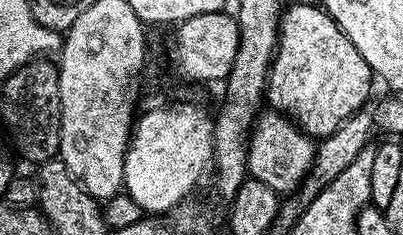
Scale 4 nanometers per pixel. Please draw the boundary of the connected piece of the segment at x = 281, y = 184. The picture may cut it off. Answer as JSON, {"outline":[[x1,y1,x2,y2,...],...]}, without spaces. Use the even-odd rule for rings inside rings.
{"outline":[[275,109,261,110,248,136,248,175,270,185,277,193,292,193,303,184,316,156,316,143,286,115]]}

